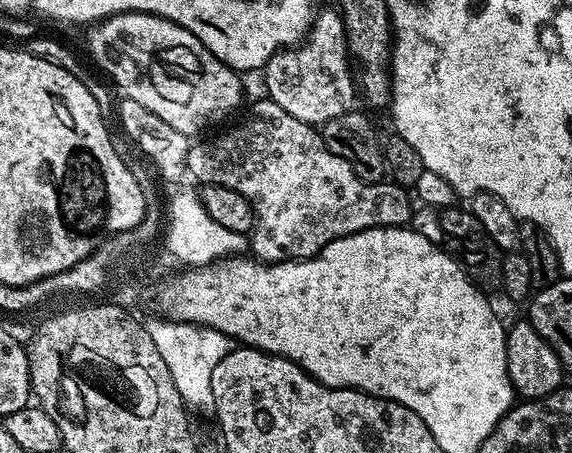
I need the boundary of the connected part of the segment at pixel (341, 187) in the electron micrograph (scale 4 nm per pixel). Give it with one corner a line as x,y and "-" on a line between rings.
268,97
250,107
250,112
235,127
227,129
215,139
196,142
189,148
186,170
199,179
199,184
224,186
242,194
254,211
256,226
248,239
253,258
264,263
285,263
310,259
319,255
332,241
345,235
368,233
373,227
405,227
410,219
412,195
405,187
393,181
365,183
352,173
348,161
336,157
328,145
324,145
321,134
311,124
296,121
292,113
284,113

